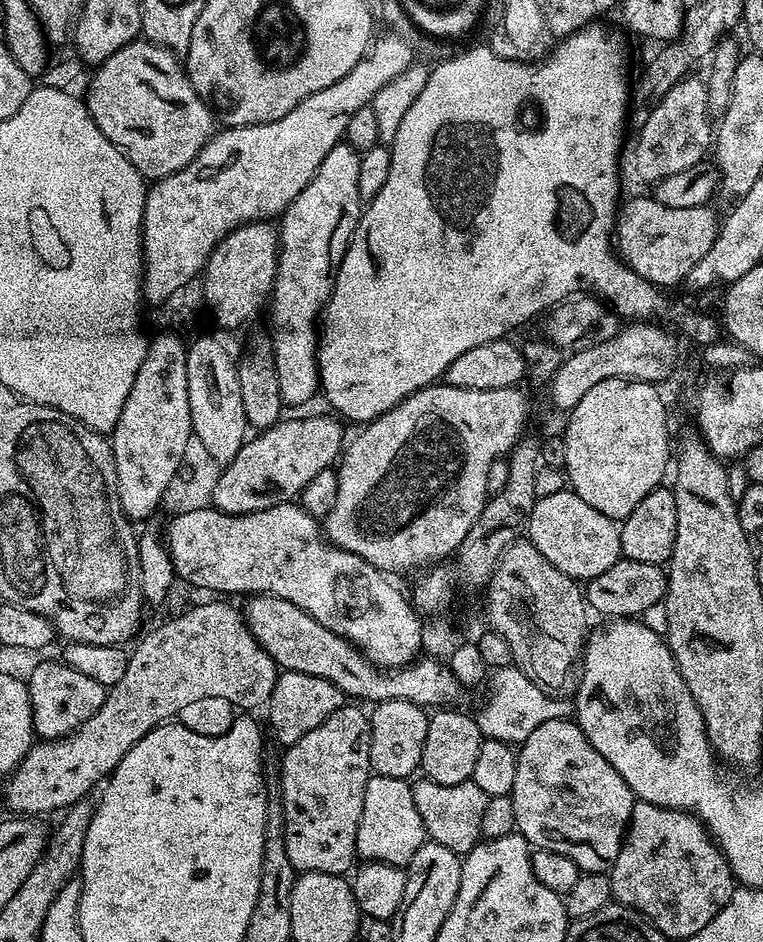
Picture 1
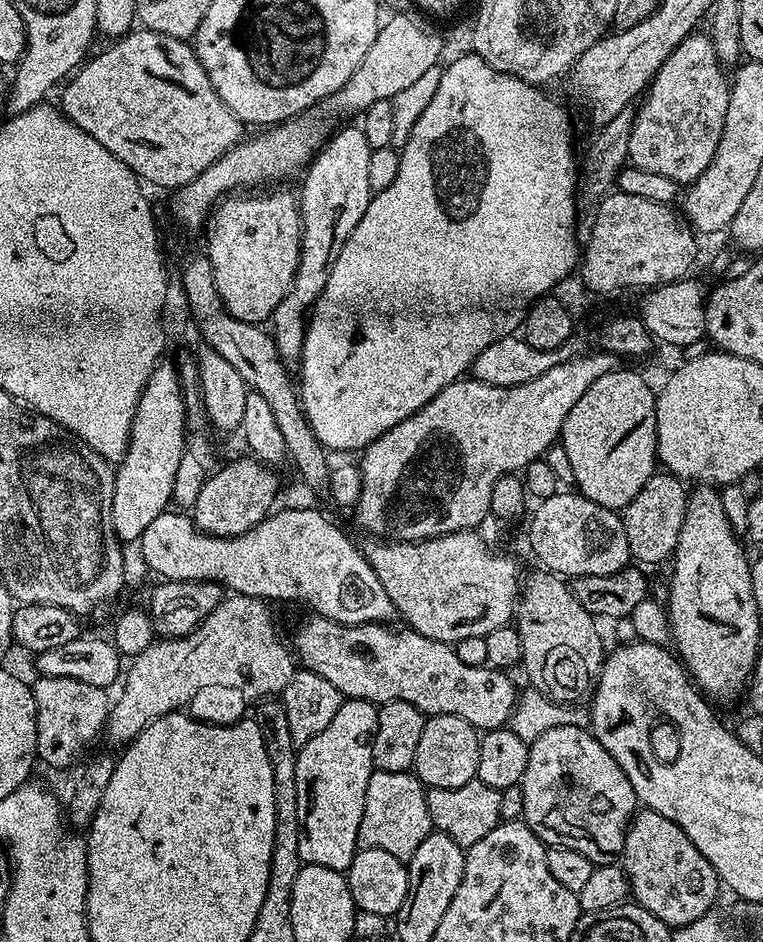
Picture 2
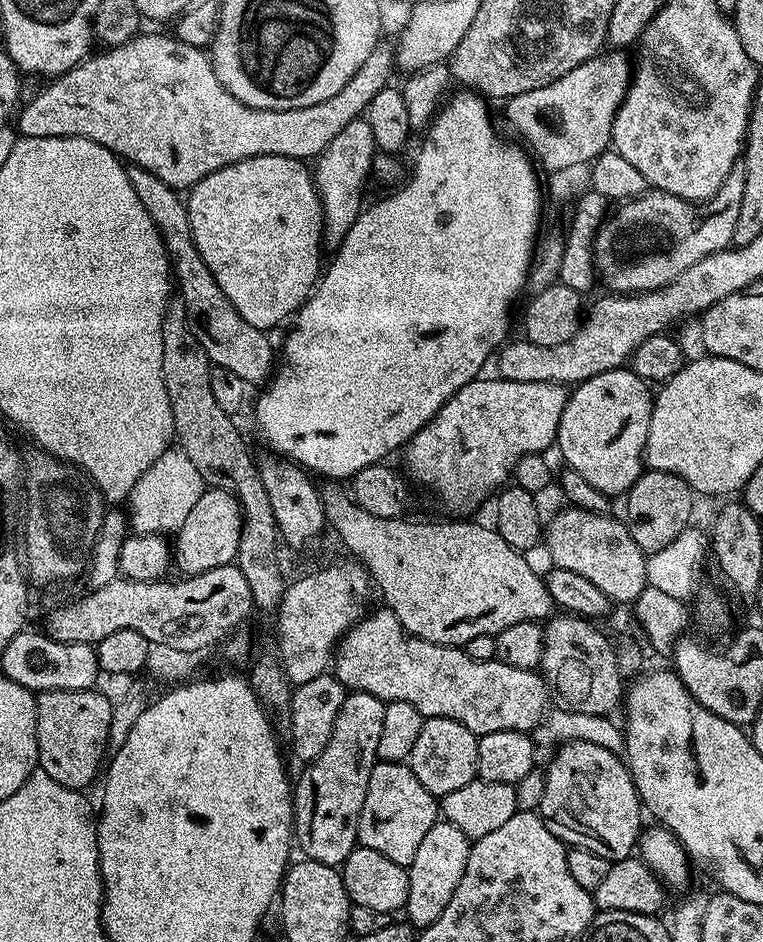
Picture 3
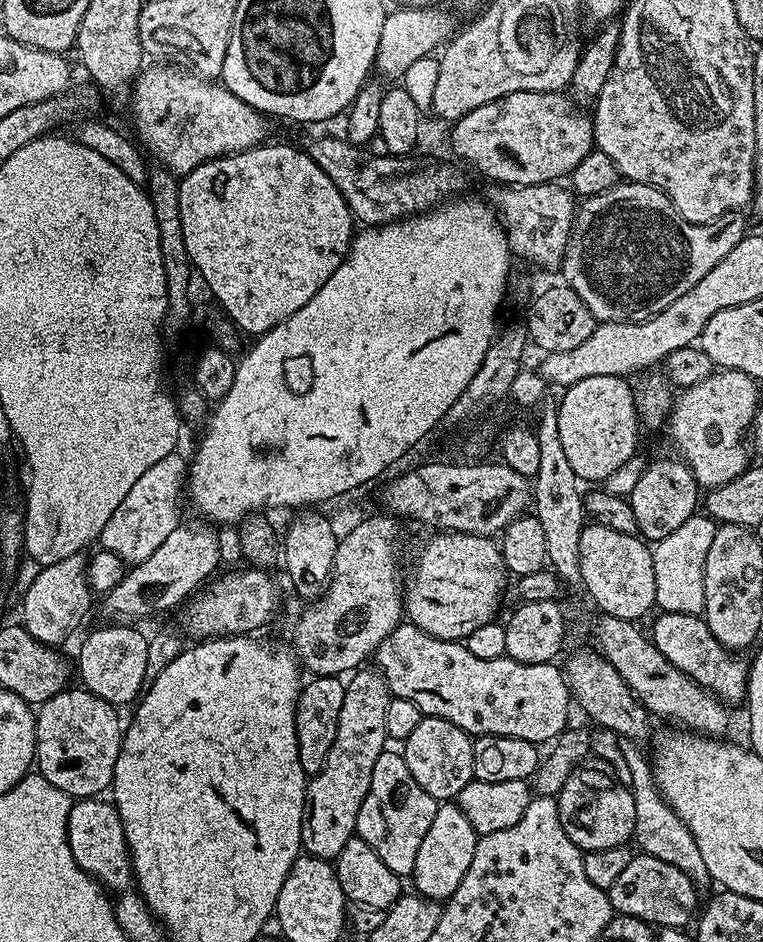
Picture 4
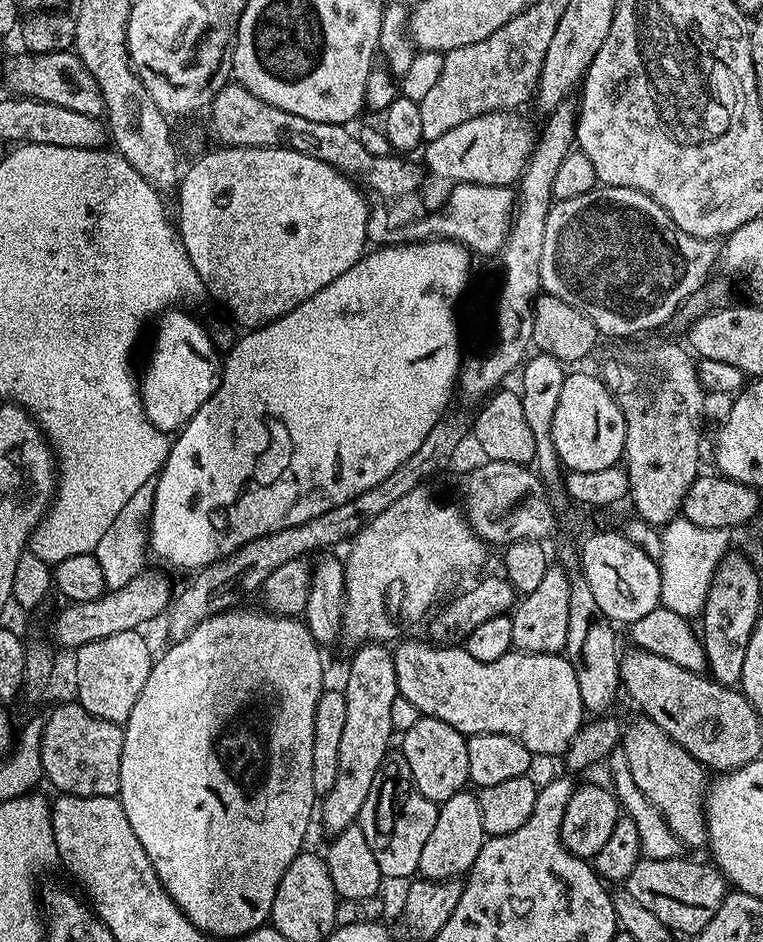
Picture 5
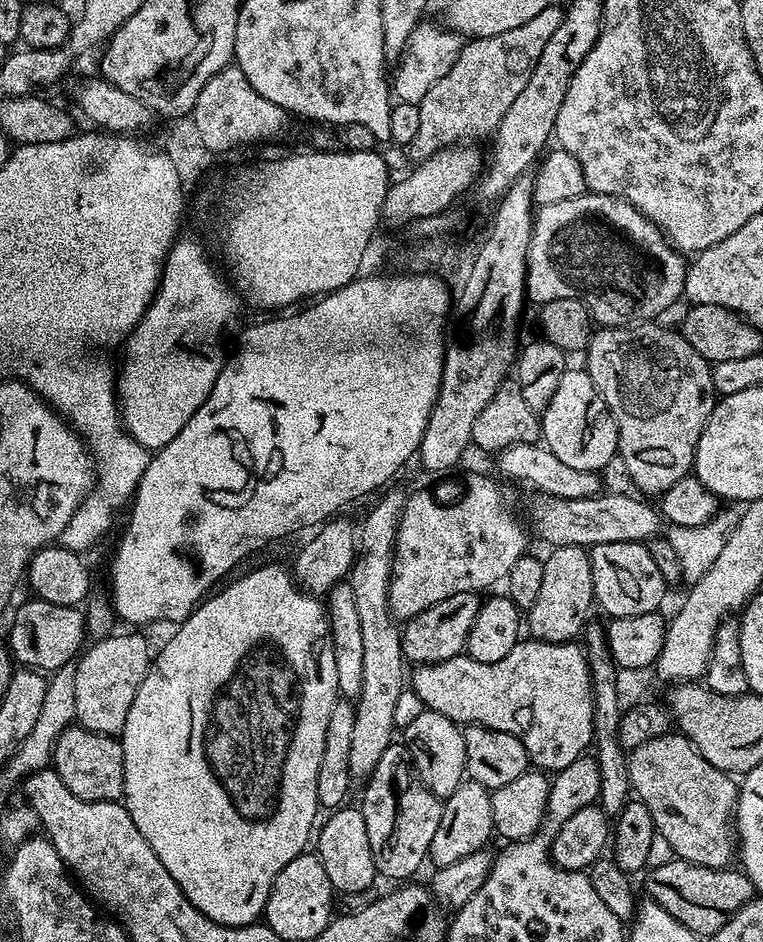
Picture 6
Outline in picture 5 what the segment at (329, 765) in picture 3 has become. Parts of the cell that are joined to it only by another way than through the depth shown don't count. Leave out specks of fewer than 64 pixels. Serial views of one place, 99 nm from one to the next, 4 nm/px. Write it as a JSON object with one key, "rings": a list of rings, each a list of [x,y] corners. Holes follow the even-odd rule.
{"rings":[[[369,642],[359,645],[353,652],[356,653],[348,668],[348,681],[342,685],[346,698],[346,723],[338,749],[338,778],[318,804],[318,820],[324,823],[328,834],[346,830],[359,821],[366,794],[370,794],[370,786],[390,751],[388,743],[394,739],[390,706],[398,693],[393,649],[380,642]]]}

